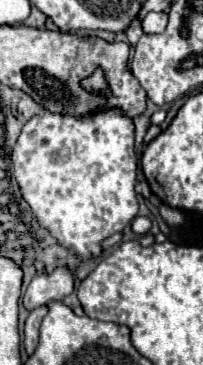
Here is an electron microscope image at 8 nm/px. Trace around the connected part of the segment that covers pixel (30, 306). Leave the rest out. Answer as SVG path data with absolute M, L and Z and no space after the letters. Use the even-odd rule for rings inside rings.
M60 266L52 274L38 274L32 278L22 296L22 306L30 312L48 304L48 300L62 300L70 292L74 292L74 278L64 266Z

